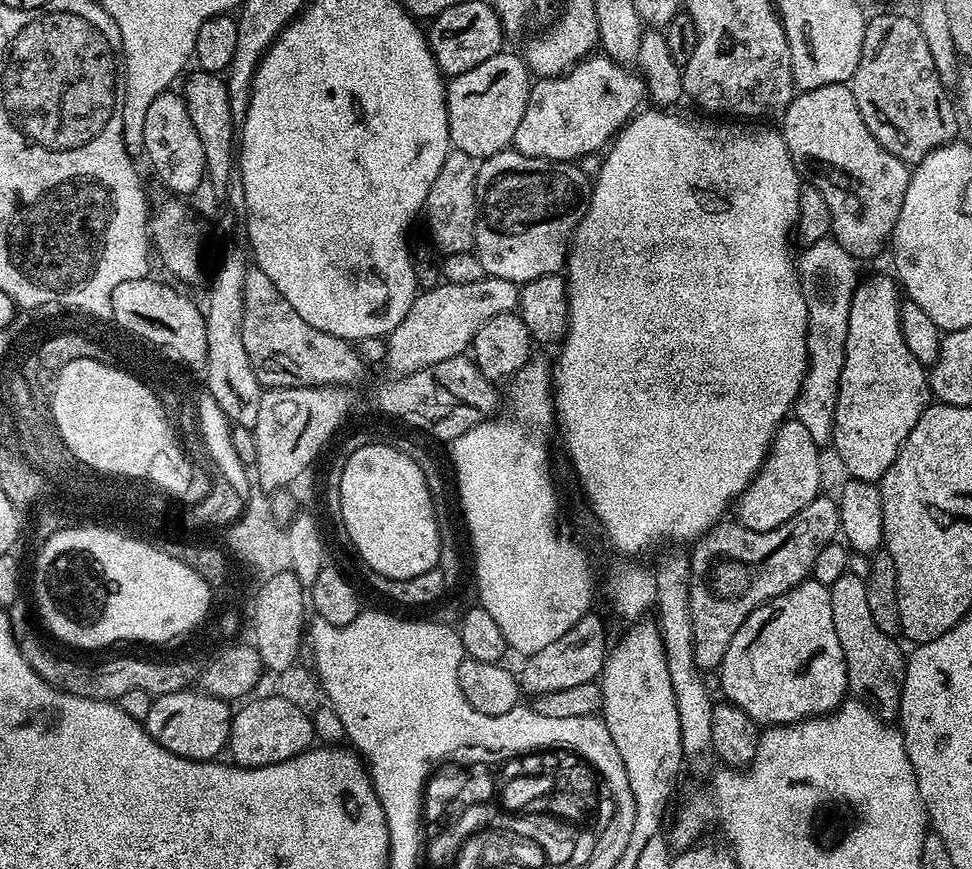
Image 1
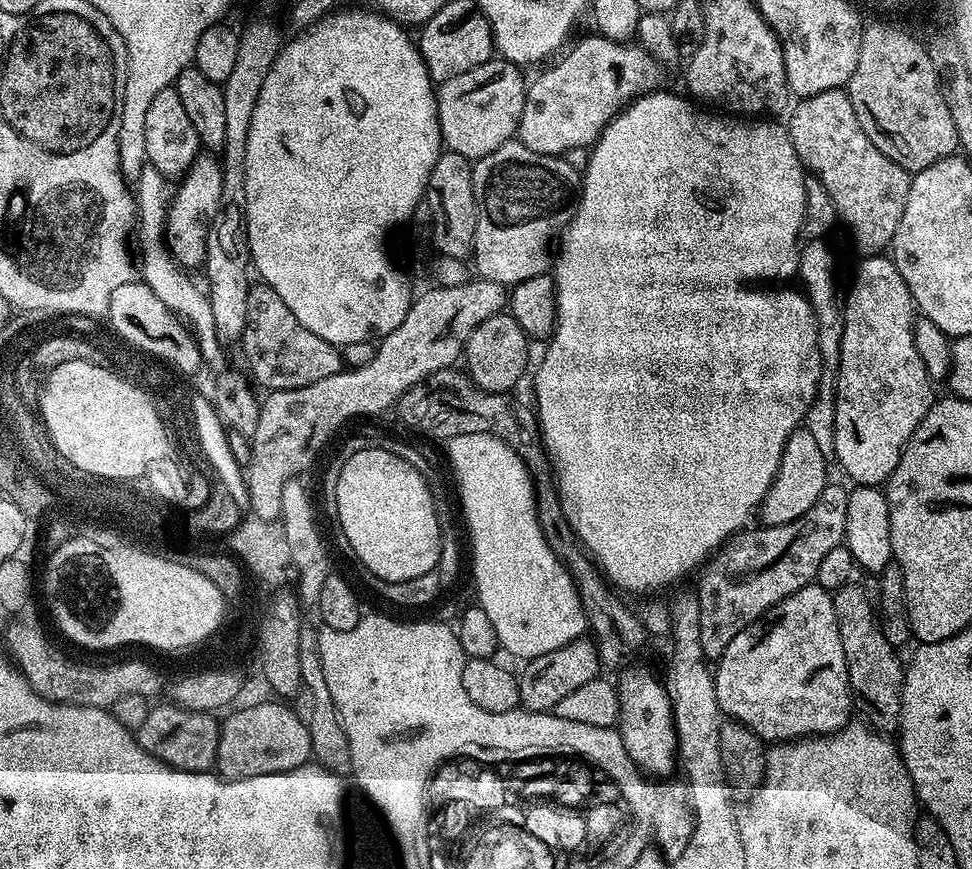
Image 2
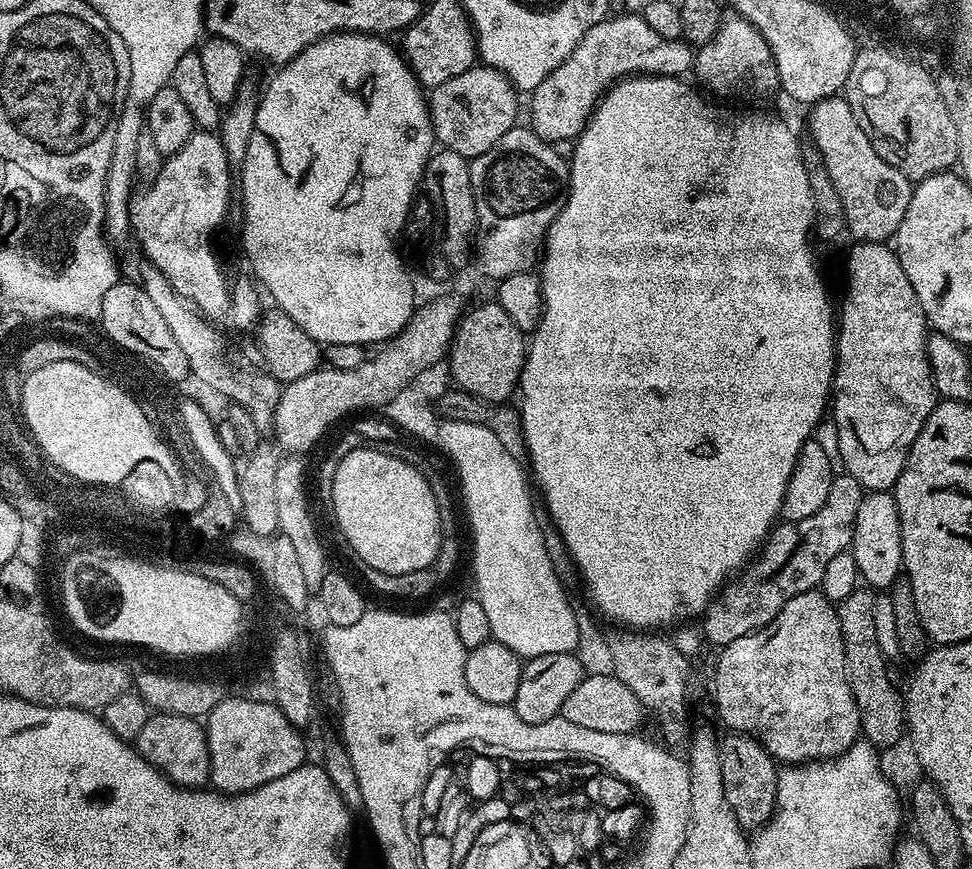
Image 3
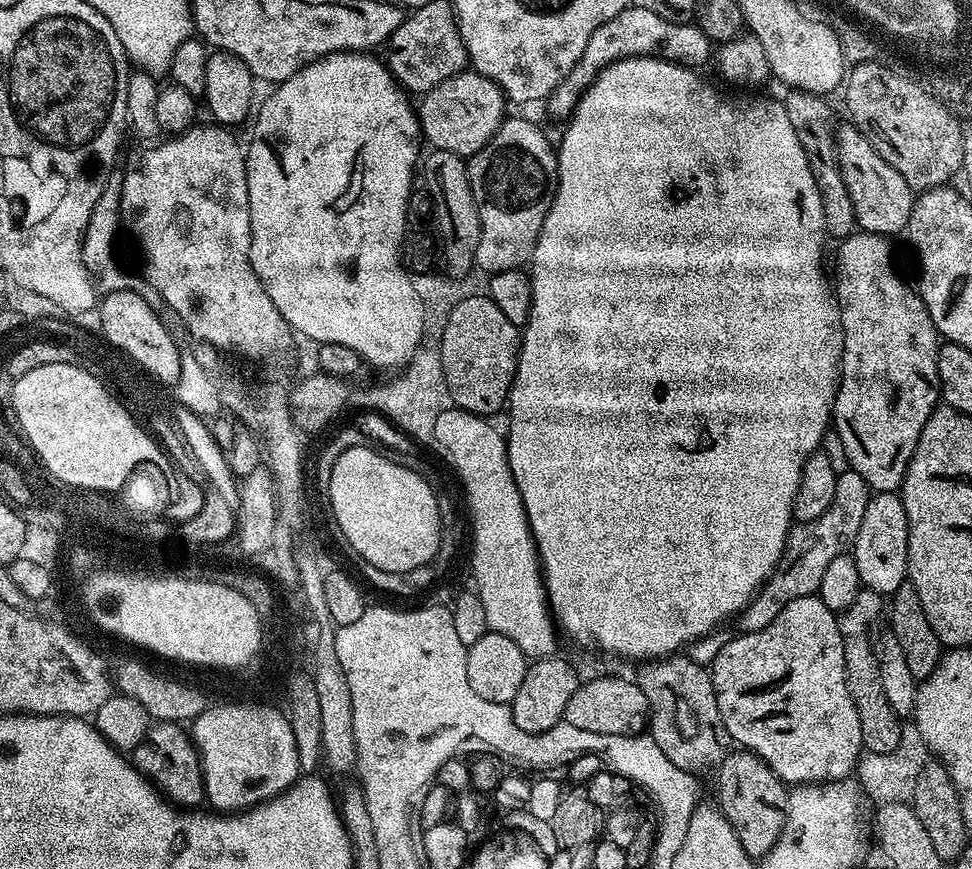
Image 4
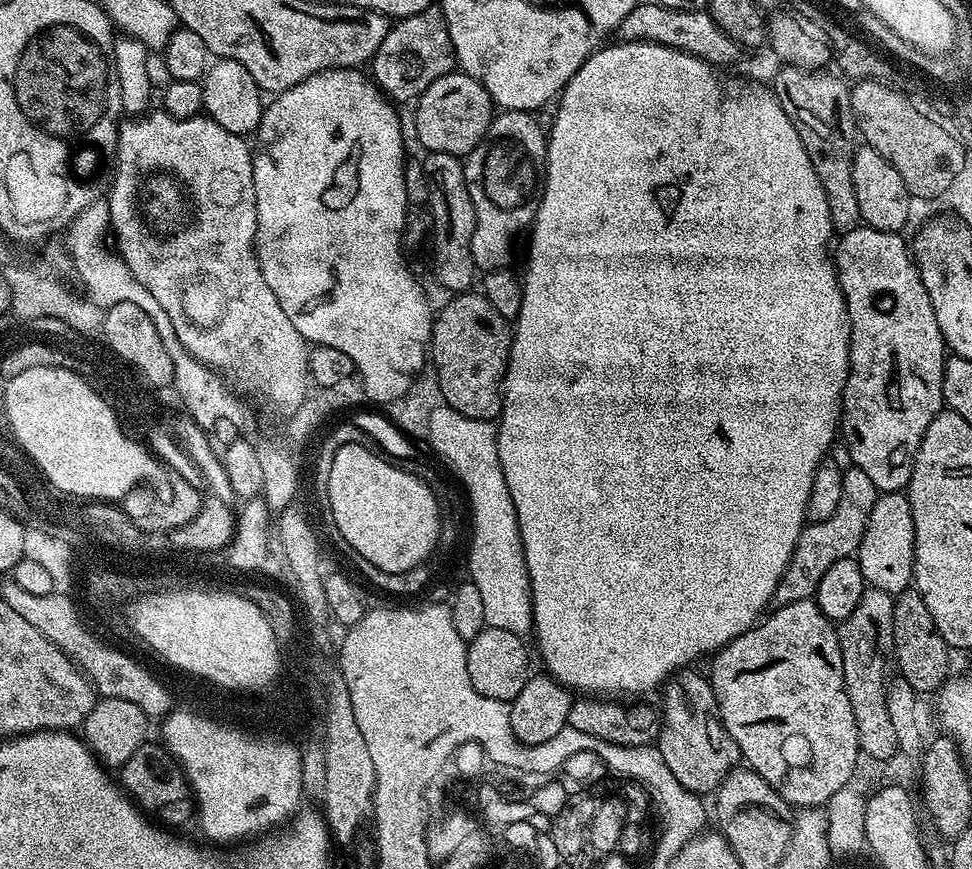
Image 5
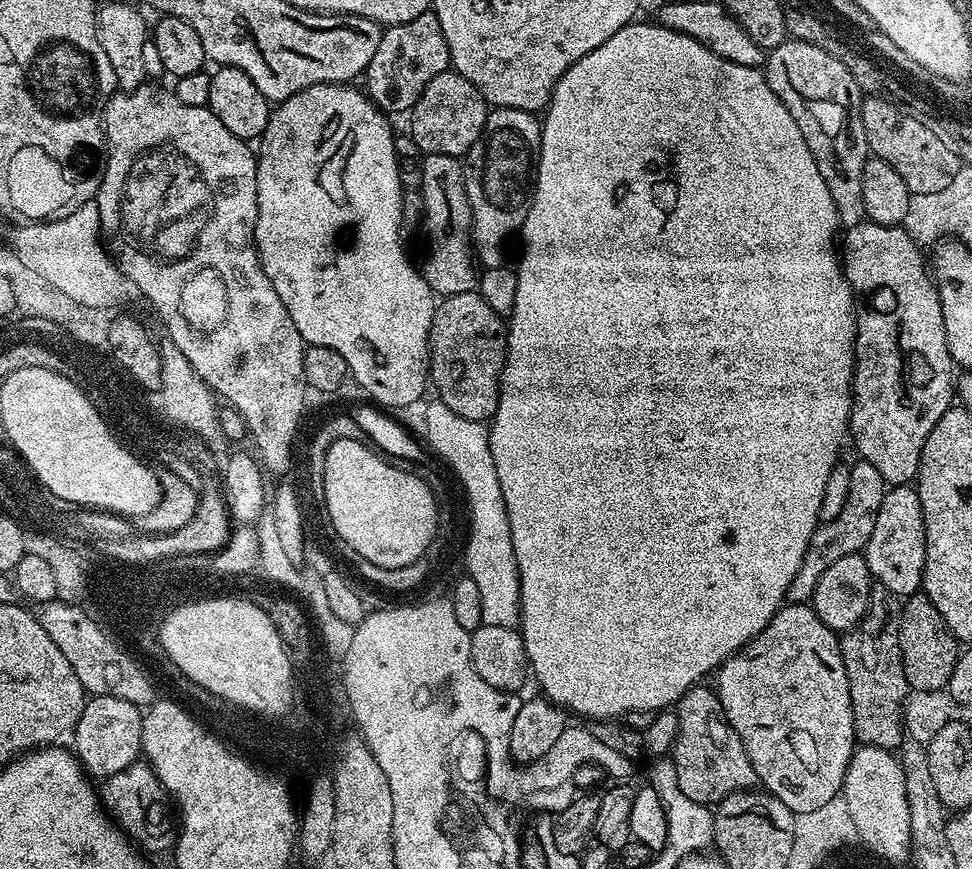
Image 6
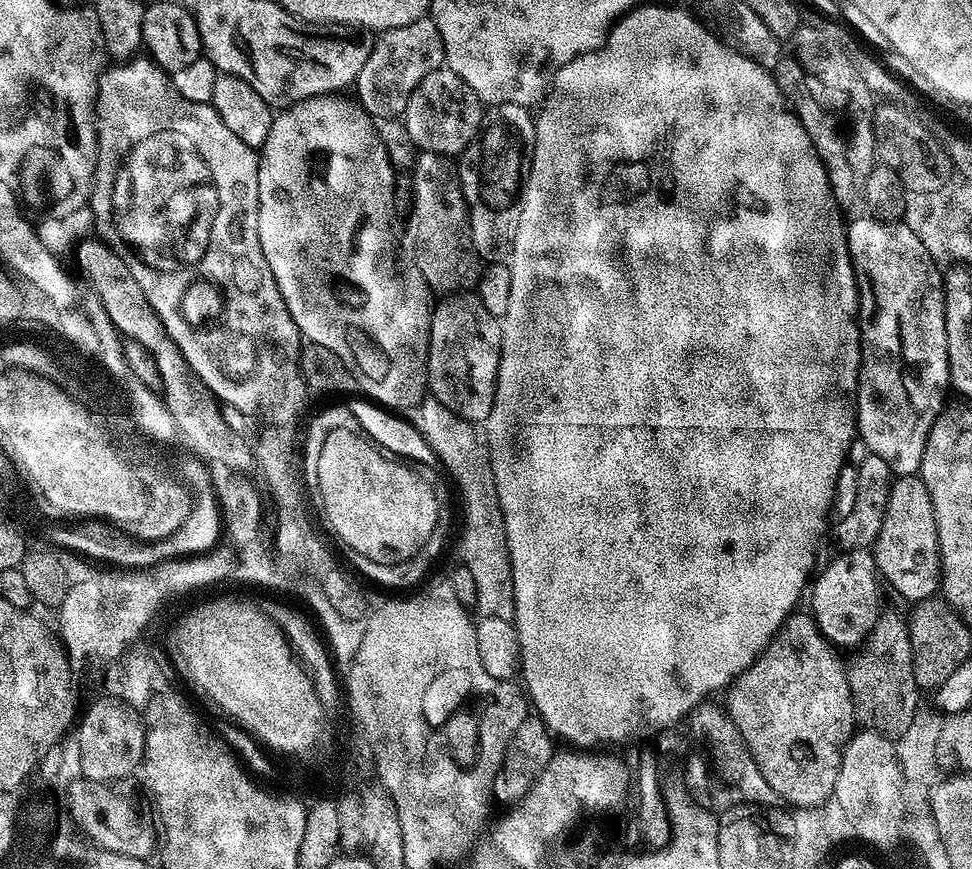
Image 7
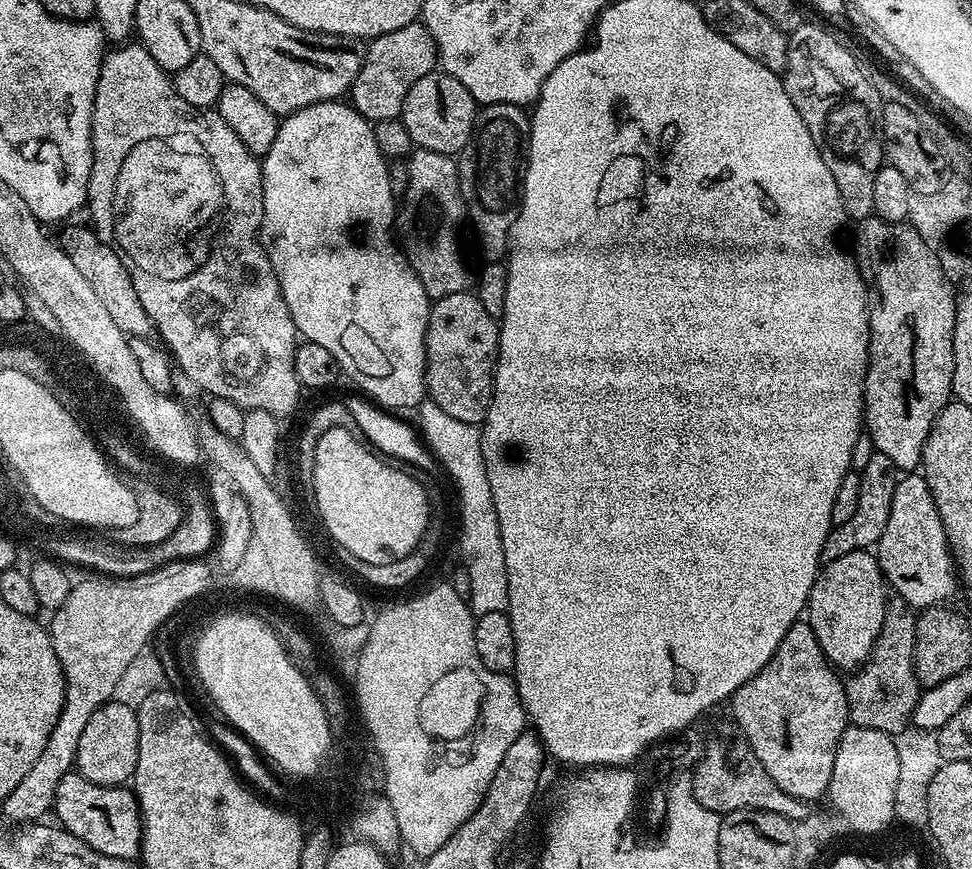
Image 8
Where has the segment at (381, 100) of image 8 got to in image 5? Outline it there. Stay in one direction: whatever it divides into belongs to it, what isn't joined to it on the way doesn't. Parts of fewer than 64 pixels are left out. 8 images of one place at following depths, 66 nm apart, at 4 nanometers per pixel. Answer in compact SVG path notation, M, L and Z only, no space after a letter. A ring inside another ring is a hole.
M433 6L413 16L397 19L382 38L382 46L372 56L370 75L380 91L397 105L415 101L438 78L450 74L457 67L456 52L450 42L444 14Z

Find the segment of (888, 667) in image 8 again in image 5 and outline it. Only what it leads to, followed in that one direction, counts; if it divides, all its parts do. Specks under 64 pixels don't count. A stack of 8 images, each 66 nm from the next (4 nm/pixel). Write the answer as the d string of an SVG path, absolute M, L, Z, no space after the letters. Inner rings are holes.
M865 587L862 598L858 598L858 606L854 606L854 611L838 624L846 698L850 698L854 710L861 753L872 760L888 760L900 751L897 731L887 709L888 685L884 678L884 648L886 652L892 643L895 605L893 593Z

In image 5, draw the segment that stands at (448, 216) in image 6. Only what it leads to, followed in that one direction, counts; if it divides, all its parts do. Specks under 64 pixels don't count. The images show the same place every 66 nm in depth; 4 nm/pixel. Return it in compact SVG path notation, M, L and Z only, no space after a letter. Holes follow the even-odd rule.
M434 152L425 155L422 161L430 181L430 208L432 211L430 232L432 236L436 235L436 245L432 248L432 268L436 271L434 280L440 284L441 289L448 291L449 288L449 293L452 294L469 291L475 285L472 283L475 280L477 283L478 280L478 269L472 257L472 235L476 225L476 211L474 210L474 202L470 202L470 190L464 177L461 157Z

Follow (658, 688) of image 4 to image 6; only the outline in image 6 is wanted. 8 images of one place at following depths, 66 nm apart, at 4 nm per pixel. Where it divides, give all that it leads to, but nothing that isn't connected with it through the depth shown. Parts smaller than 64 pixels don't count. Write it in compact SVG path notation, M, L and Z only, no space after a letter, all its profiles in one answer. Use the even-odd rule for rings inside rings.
M704 687L690 688L687 694L674 706L680 733L676 737L675 744L672 745L670 759L676 767L678 786L682 790L682 794L686 794L686 798L691 798L693 802L715 806L721 800L725 800L731 792L755 789L758 781L754 766L742 746L742 738L738 738L738 734L732 729L722 710L722 702L716 697L715 691L711 687Z

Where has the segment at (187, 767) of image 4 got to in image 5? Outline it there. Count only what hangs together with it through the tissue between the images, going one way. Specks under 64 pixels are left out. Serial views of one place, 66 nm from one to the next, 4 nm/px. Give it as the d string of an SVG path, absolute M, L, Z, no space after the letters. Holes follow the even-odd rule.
M146 742L138 746L138 750L134 750L129 760L121 764L118 769L118 783L141 809L157 808L158 811L164 812L158 820L165 829L180 830L176 828L184 828L194 820L193 813L190 811L188 780L185 779L184 772L173 760L168 749L159 743L156 744Z

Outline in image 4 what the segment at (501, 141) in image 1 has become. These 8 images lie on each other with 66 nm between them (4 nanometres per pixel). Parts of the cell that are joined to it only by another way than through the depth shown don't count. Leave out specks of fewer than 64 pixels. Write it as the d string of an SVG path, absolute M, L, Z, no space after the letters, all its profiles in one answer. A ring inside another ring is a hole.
M465 70L454 78L446 78L446 82L434 86L434 90L423 93L421 100L424 101L418 104L418 115L423 139L427 143L429 140L435 150L446 150L465 158L482 150L506 118L503 90L475 70Z

